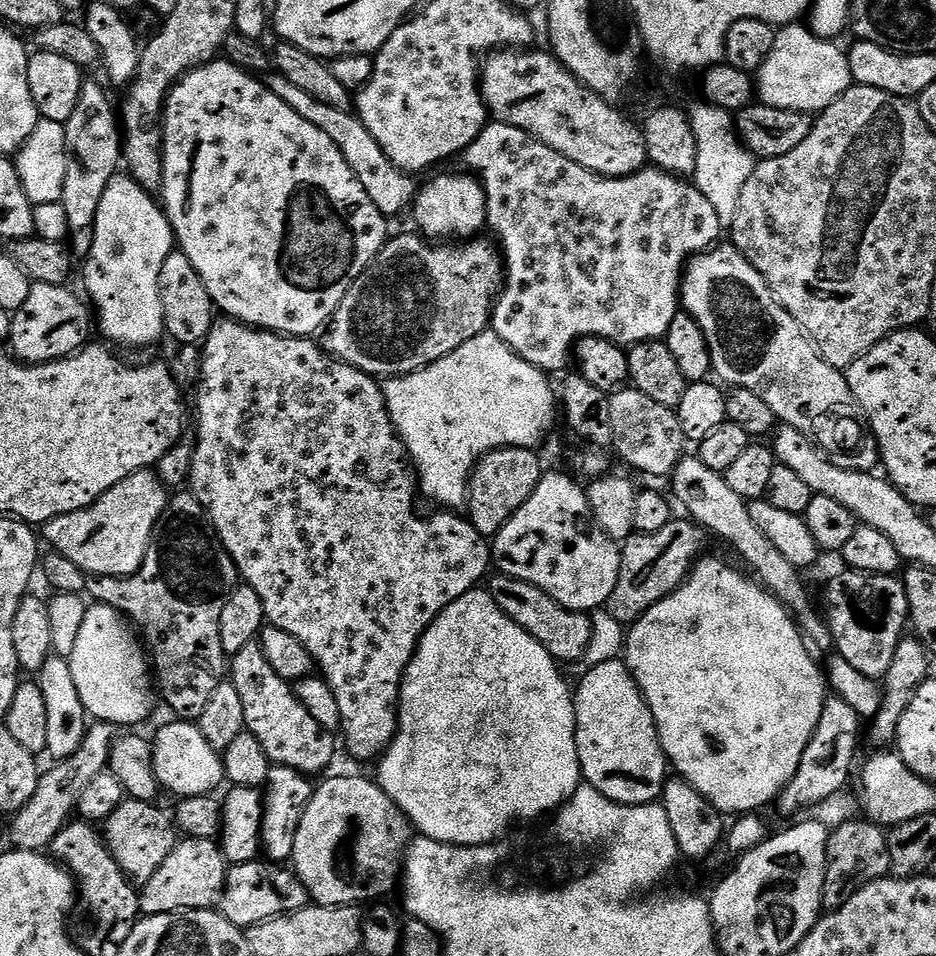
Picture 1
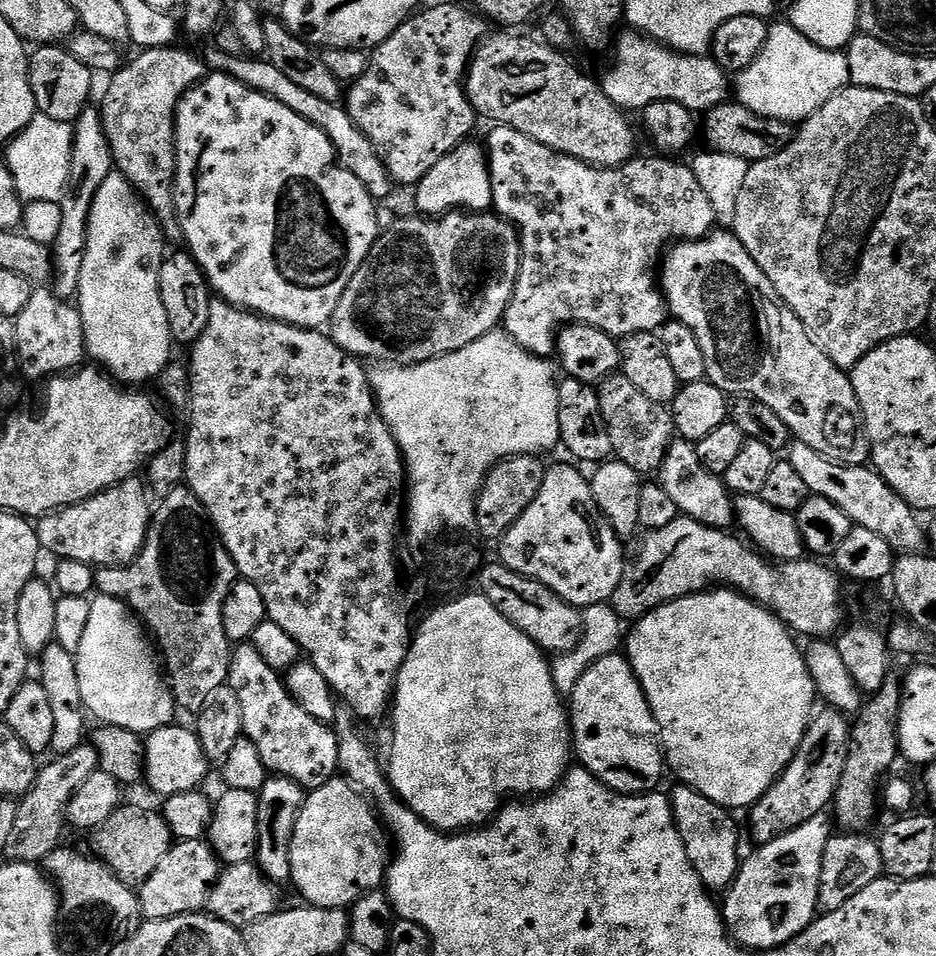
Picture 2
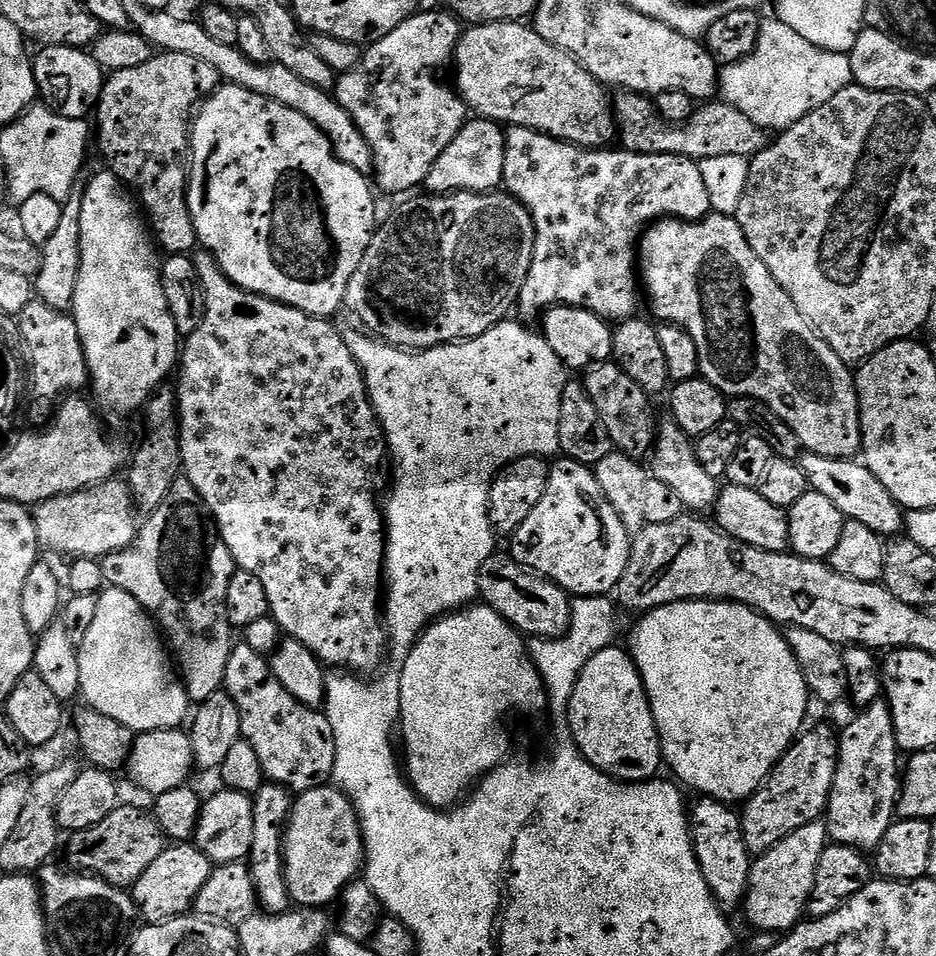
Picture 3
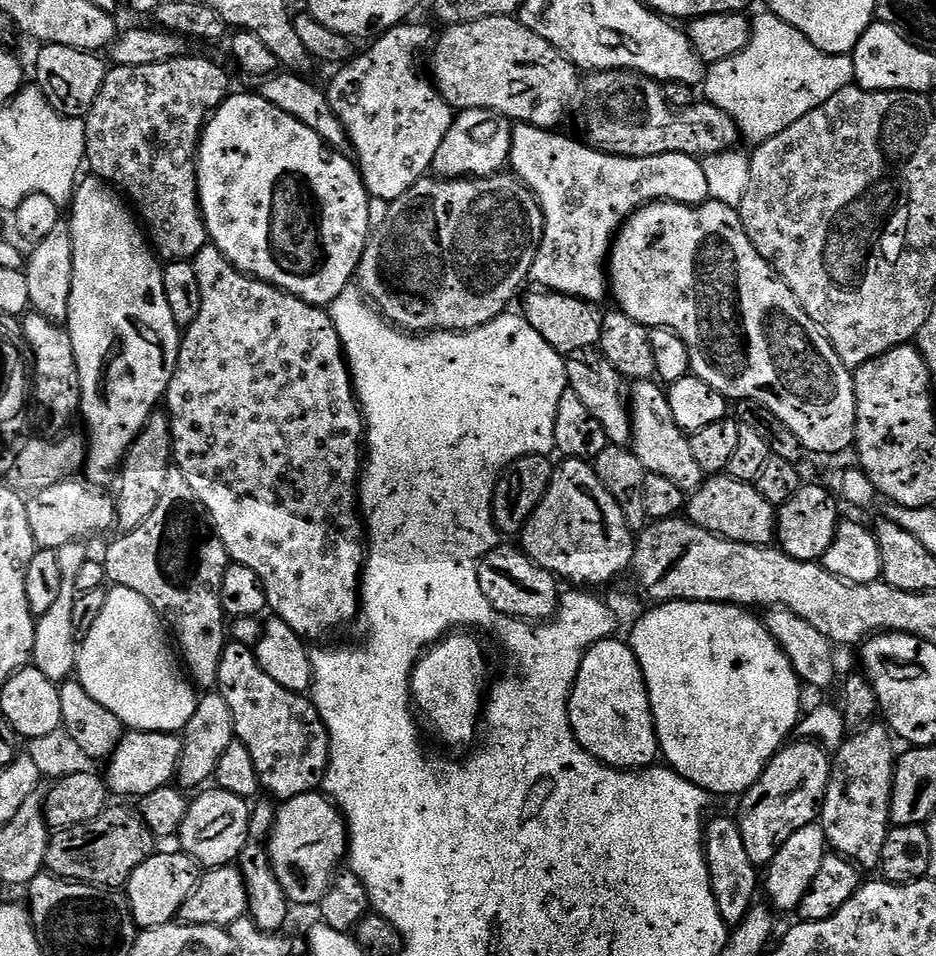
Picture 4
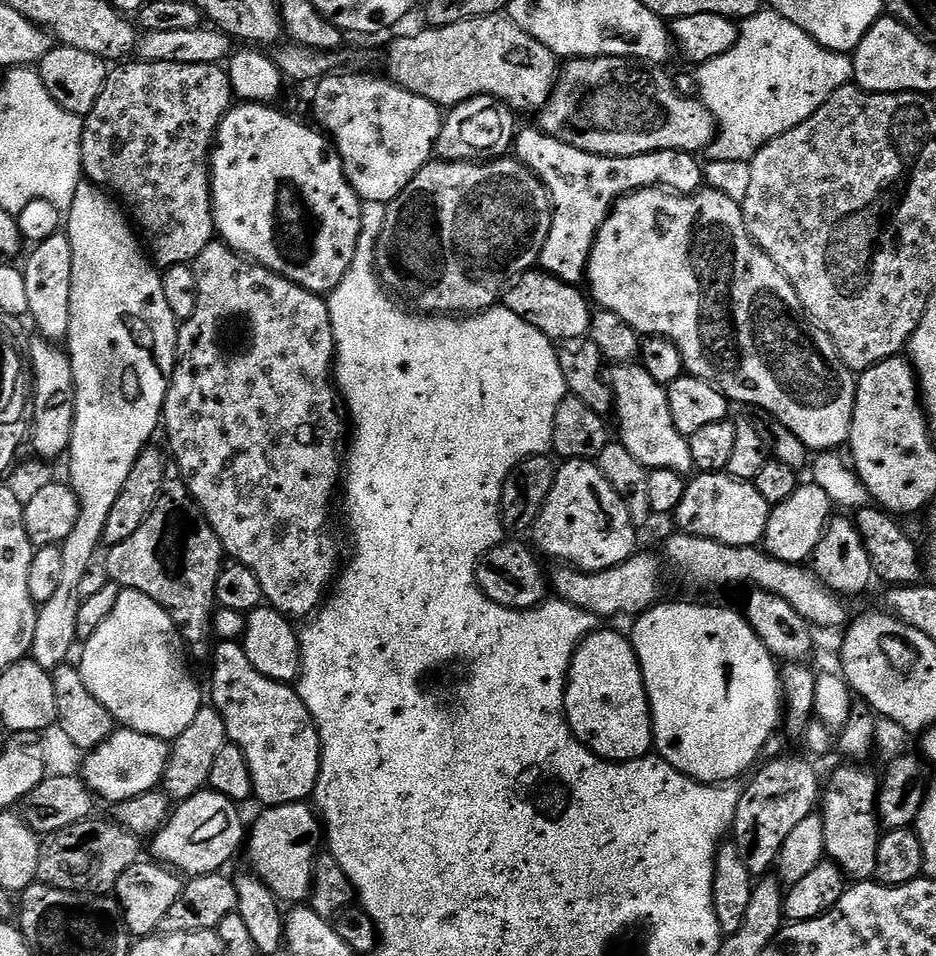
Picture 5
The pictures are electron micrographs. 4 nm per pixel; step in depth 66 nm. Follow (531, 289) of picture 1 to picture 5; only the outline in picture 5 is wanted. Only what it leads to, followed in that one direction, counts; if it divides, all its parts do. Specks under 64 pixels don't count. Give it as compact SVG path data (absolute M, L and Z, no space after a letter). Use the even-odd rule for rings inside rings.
M521 127L516 133L514 145L515 159L522 161L530 171L546 186L548 196L552 199L552 225L546 238L546 246L540 255L539 267L551 276L557 276L562 282L579 285L585 279L588 259L596 242L598 230L612 213L612 207L622 196L636 192L640 188L663 188L677 194L691 194L705 187L705 169L691 152L662 150L641 156L595 156L578 150L553 136L547 136L539 127Z

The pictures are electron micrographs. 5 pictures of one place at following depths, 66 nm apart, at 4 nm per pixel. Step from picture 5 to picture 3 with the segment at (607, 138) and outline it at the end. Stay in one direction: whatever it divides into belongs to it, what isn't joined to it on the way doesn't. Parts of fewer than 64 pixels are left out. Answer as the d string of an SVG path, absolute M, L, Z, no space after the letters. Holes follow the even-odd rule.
M627 90L621 91L614 100L614 119L618 129L618 140L627 151L638 154L670 154L685 156L697 162L710 158L756 156L770 143L769 129L750 122L742 110L723 102L704 102L697 107L685 124L671 124L663 120L649 97Z

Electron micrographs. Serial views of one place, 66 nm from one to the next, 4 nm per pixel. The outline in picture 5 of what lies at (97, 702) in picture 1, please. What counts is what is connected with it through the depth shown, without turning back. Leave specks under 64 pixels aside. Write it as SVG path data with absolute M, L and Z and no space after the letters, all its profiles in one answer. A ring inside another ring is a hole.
M123 589L110 618L98 626L94 638L83 641L82 648L84 653L78 659L82 682L110 710L113 721L169 742L194 722L202 706L200 684L188 669L184 637L154 598Z

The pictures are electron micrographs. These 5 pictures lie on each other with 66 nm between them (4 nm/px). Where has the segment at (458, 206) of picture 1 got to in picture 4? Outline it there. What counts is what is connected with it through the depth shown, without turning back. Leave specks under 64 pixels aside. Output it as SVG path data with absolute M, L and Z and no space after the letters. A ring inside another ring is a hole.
M465 108L457 111L452 118L450 130L446 130L446 138L442 138L442 146L438 146L438 154L434 154L431 171L445 180L463 180L478 176L494 176L505 171L509 163L508 155L512 149L513 121L502 114L491 112L489 108Z

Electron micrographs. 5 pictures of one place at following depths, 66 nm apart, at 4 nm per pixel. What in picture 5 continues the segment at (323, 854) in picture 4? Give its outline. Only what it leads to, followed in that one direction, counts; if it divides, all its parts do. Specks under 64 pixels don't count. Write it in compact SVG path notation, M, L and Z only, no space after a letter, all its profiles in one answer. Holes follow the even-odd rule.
M308 802L274 804L263 811L253 824L251 821L246 836L251 871L270 886L277 900L288 906L303 905L311 897L316 858L322 851L322 821L315 807Z

